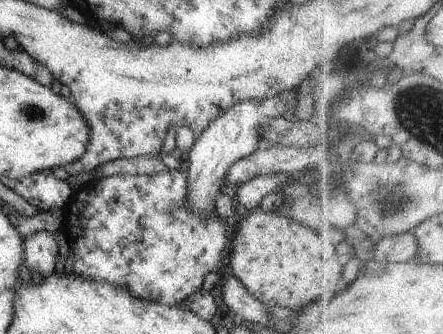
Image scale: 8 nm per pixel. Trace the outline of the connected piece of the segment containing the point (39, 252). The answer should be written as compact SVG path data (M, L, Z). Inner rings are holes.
M40 231L24 238L24 264L26 268L36 270L42 277L56 273L56 258L59 247L56 235Z

